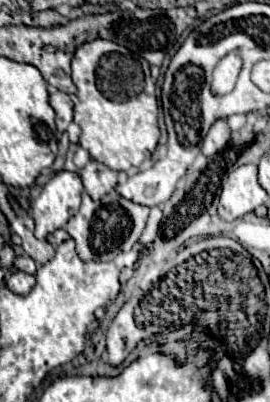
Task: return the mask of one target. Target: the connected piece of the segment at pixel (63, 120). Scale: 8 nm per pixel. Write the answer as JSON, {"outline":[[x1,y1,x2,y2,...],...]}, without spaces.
{"outline":[[47,87,49,91,49,103,57,113,57,131,63,133,67,129,67,125,73,121,73,101,67,93,55,89,55,87]]}

